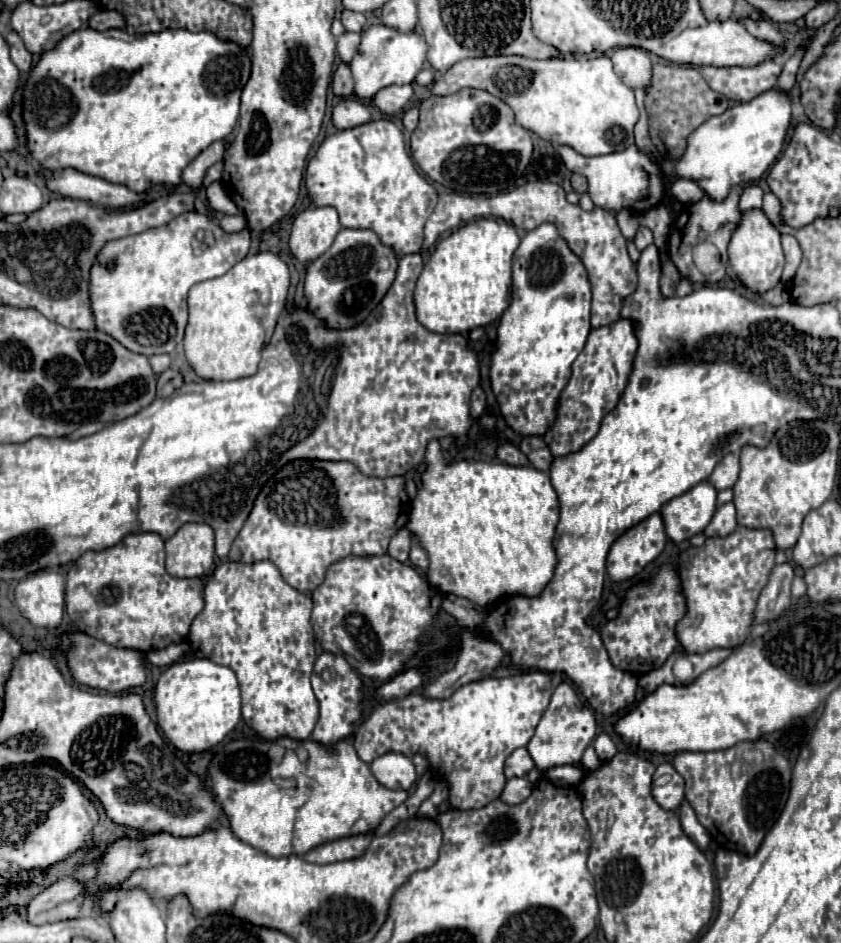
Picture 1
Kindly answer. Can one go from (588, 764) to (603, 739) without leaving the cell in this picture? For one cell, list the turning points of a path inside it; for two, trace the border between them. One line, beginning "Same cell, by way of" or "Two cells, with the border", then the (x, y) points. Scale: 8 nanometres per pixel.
Two cells, with the border (592, 746), (595, 748), (597, 757), (599, 758), (599, 761), (602, 764)

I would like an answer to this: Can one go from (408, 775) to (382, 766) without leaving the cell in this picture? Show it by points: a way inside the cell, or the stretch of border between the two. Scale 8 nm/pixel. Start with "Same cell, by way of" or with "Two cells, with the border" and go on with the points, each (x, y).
Same cell, by way of (403, 777), (396, 770)

